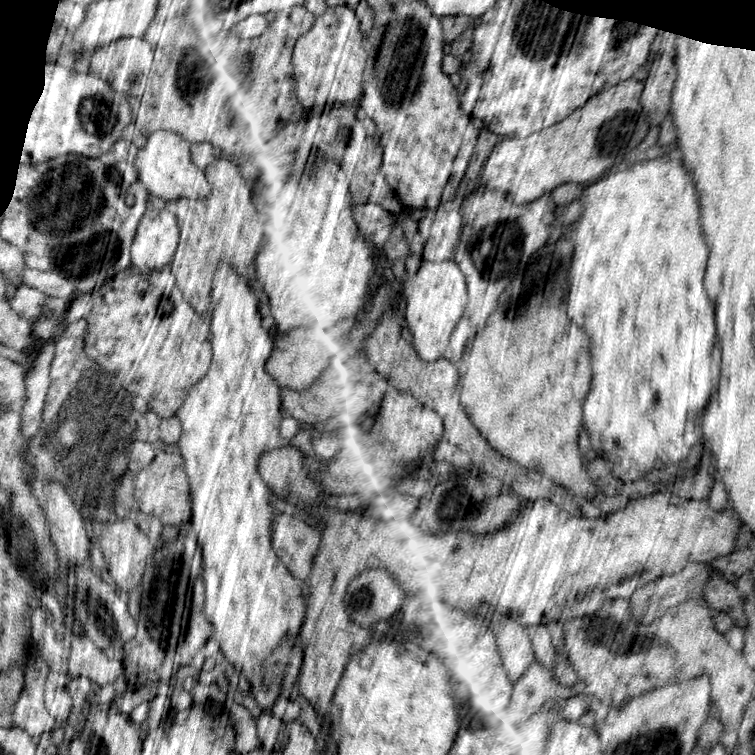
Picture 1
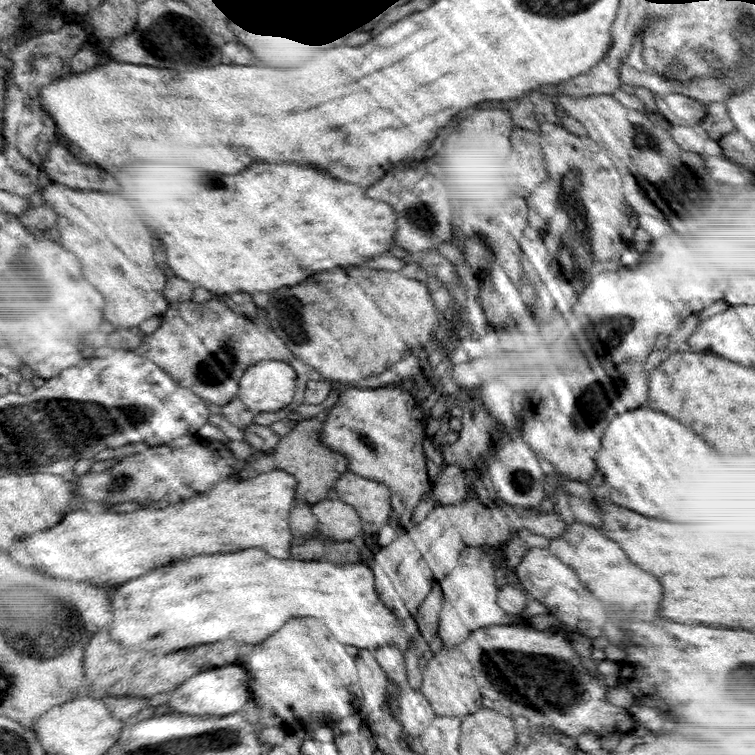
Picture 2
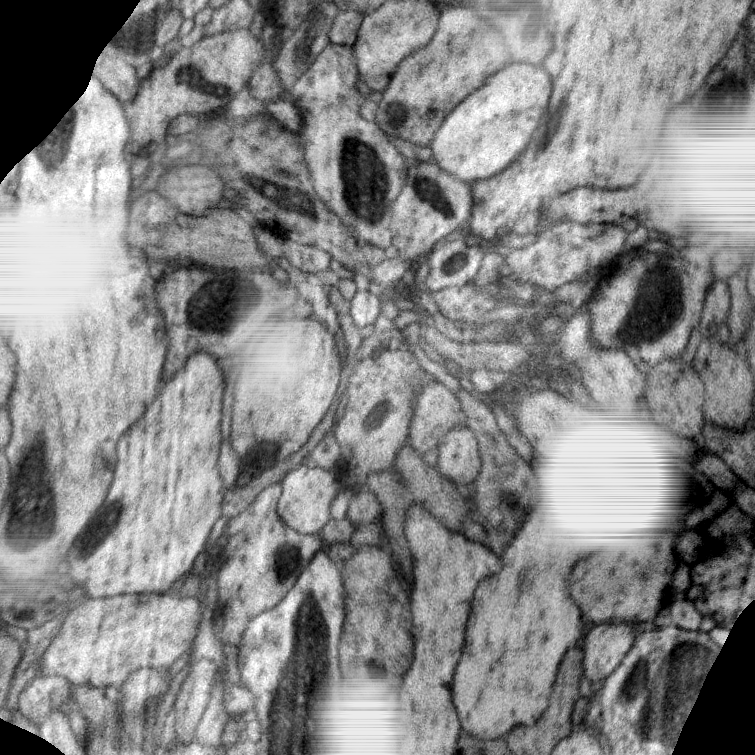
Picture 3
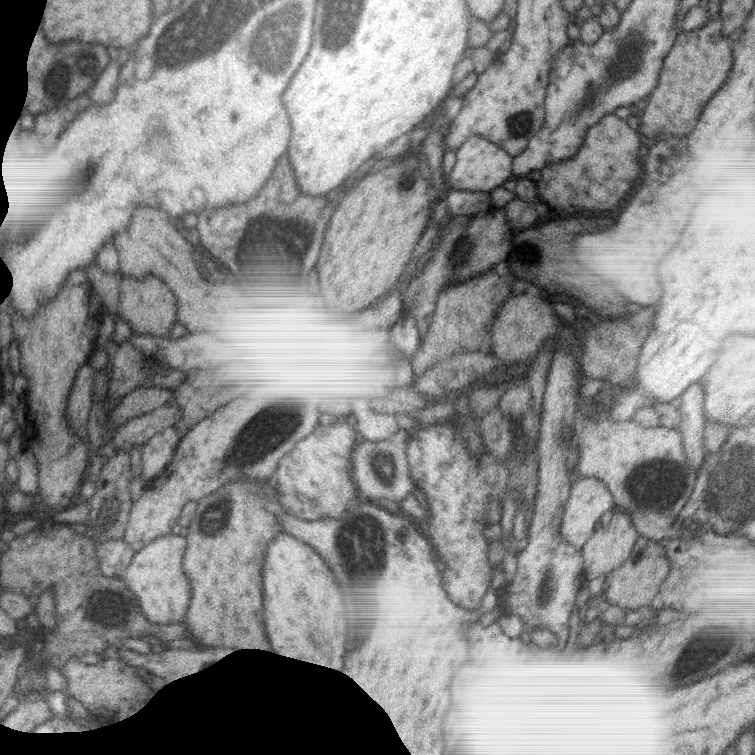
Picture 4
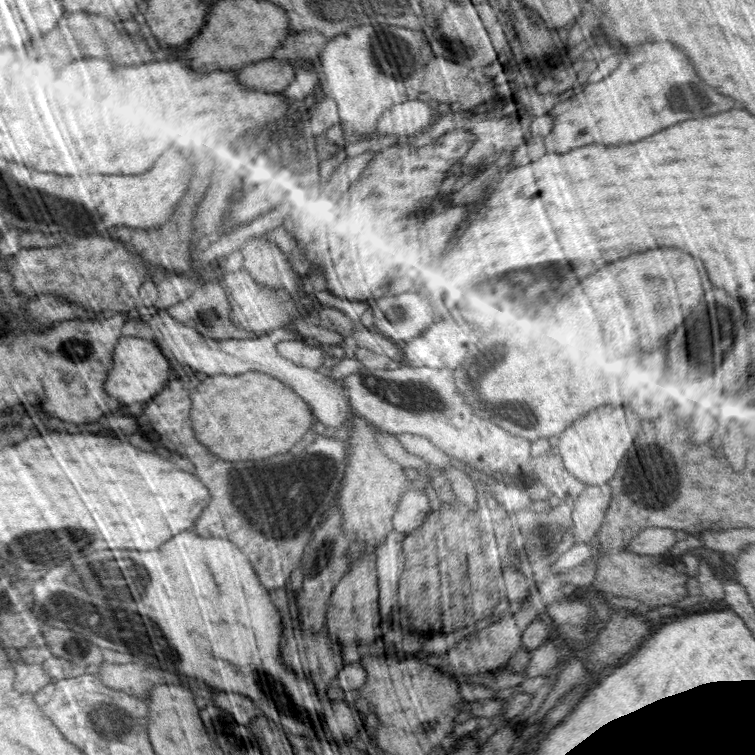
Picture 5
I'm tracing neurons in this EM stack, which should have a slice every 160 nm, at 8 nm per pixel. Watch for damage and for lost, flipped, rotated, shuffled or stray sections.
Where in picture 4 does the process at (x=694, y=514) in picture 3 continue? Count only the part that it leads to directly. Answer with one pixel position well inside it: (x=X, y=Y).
(x=691, y=424)

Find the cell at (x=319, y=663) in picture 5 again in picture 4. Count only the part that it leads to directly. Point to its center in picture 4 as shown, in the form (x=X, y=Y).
(x=221, y=308)

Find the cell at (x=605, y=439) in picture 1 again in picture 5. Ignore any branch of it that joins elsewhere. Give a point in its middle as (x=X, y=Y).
(x=53, y=501)

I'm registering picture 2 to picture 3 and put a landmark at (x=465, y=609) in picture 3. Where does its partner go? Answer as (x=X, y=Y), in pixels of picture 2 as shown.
(x=226, y=542)

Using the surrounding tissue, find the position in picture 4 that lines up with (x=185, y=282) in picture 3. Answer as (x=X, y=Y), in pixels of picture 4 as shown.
(x=220, y=248)

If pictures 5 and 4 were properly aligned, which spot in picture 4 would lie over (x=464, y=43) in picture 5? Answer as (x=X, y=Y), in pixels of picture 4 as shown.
(x=647, y=559)

